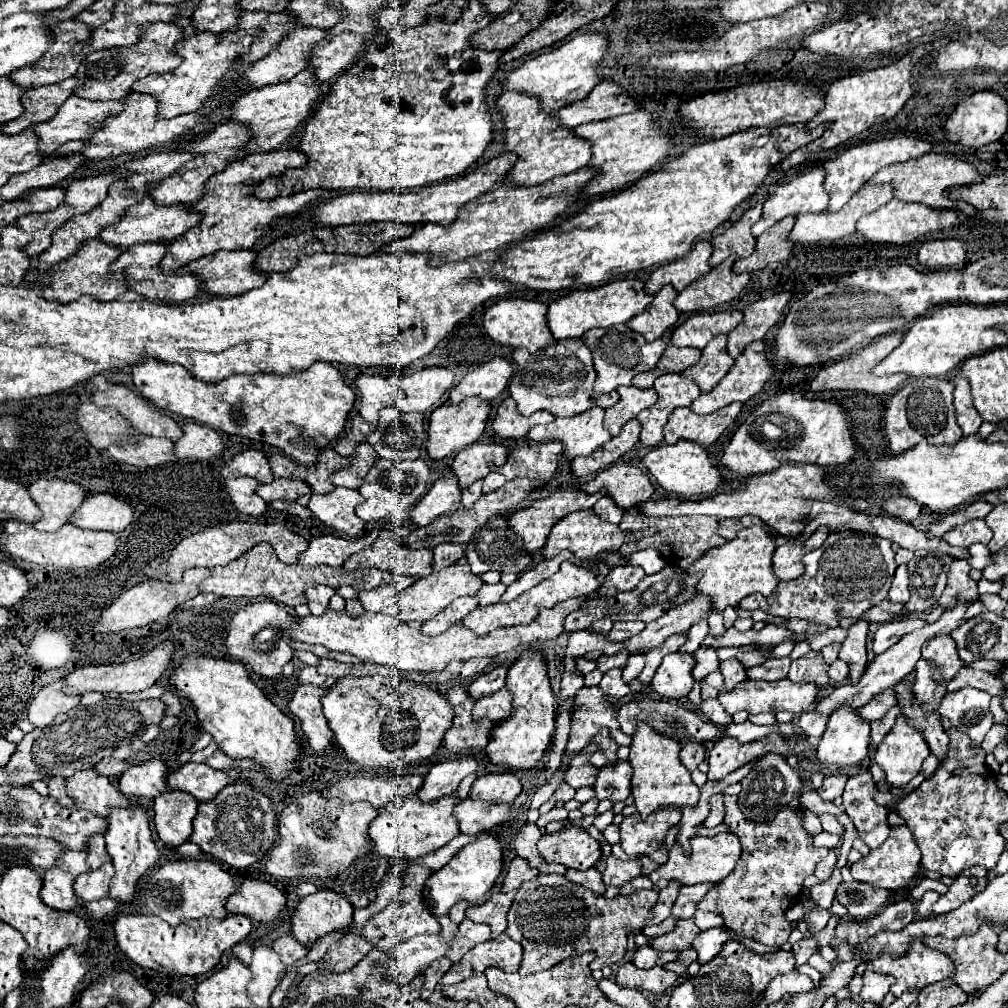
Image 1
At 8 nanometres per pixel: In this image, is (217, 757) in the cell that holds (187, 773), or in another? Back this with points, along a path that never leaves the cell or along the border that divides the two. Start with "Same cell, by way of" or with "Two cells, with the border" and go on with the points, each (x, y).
Two cells, with the border (203, 763), (210, 766), (210, 768), (215, 768), (216, 770), (229, 770), (232, 768), (239, 768), (242, 772)

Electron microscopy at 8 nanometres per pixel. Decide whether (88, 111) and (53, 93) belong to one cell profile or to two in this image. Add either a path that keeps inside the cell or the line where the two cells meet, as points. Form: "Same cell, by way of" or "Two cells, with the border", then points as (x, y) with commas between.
Two cells, with the border (29, 129), (29, 127), (35, 126), (40, 122), (50, 121), (50, 118), (54, 117), (60, 106), (69, 97), (75, 95)

